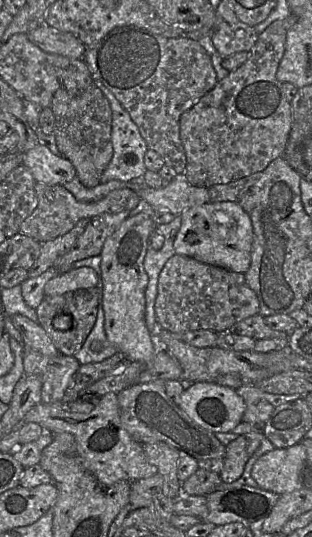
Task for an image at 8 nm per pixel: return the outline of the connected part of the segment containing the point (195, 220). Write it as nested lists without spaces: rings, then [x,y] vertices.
[[[235,202],[205,203],[180,214],[181,226],[173,247],[176,254],[201,263],[245,274],[251,263],[253,226],[250,216]]]

